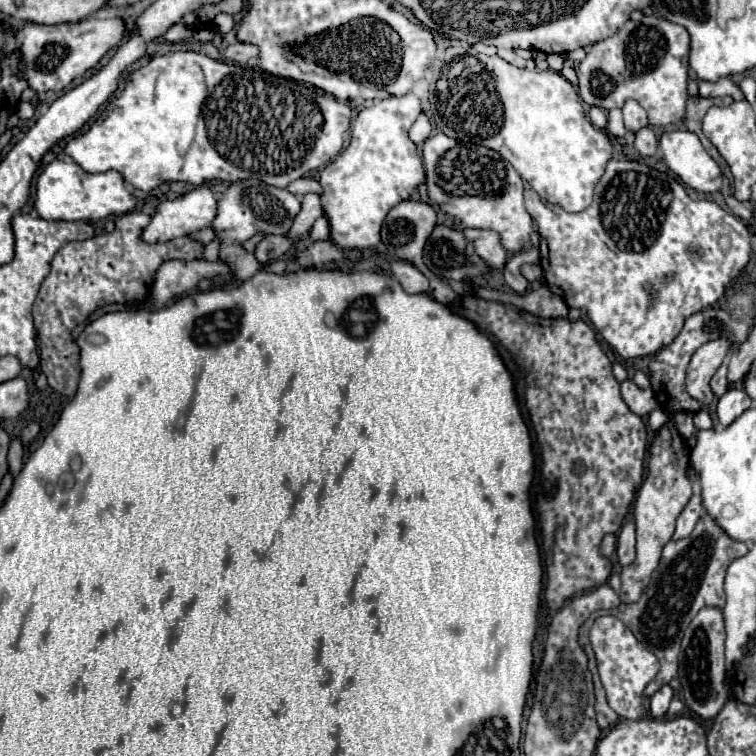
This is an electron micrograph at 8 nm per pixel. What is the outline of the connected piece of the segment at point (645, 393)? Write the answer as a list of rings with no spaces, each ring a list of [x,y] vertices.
[[[625,380],[621,384],[621,398],[629,406],[629,410],[641,418],[645,418],[649,412],[659,408],[659,402],[657,402],[653,390],[643,390],[633,380]]]

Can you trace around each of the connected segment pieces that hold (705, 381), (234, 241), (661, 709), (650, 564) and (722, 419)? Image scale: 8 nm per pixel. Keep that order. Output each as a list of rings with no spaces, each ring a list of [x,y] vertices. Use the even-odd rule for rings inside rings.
[[[725,338],[703,344],[693,354],[686,375],[686,390],[689,396],[699,400],[703,406],[709,406],[715,400],[715,394],[710,388],[710,380],[721,366],[729,344]]]
[[[247,178],[231,182],[221,198],[217,200],[217,216],[211,222],[211,228],[215,230],[215,238],[221,242],[219,258],[241,278],[247,280],[257,272],[257,264],[251,252],[245,250],[245,242],[253,238],[255,234],[285,234],[297,212],[301,210],[301,202],[295,194],[291,194],[285,188],[269,186],[259,178]]]
[[[669,684],[661,686],[661,688],[651,696],[651,710],[649,710],[651,716],[653,716],[653,718],[665,718],[671,698],[673,698],[671,686],[669,686]]]
[[[667,422],[655,442],[651,444],[651,458],[649,458],[649,474],[641,484],[635,500],[635,524],[637,524],[637,558],[631,566],[621,570],[621,602],[637,602],[641,598],[643,588],[649,584],[653,570],[659,564],[663,546],[671,540],[675,532],[675,520],[687,506],[693,486],[687,478],[687,464],[689,464],[689,446],[675,430],[673,422]]]
[[[729,388],[717,404],[717,416],[721,426],[729,426],[735,418],[739,418],[747,408],[751,408],[753,400],[747,396],[745,390],[741,388]]]

